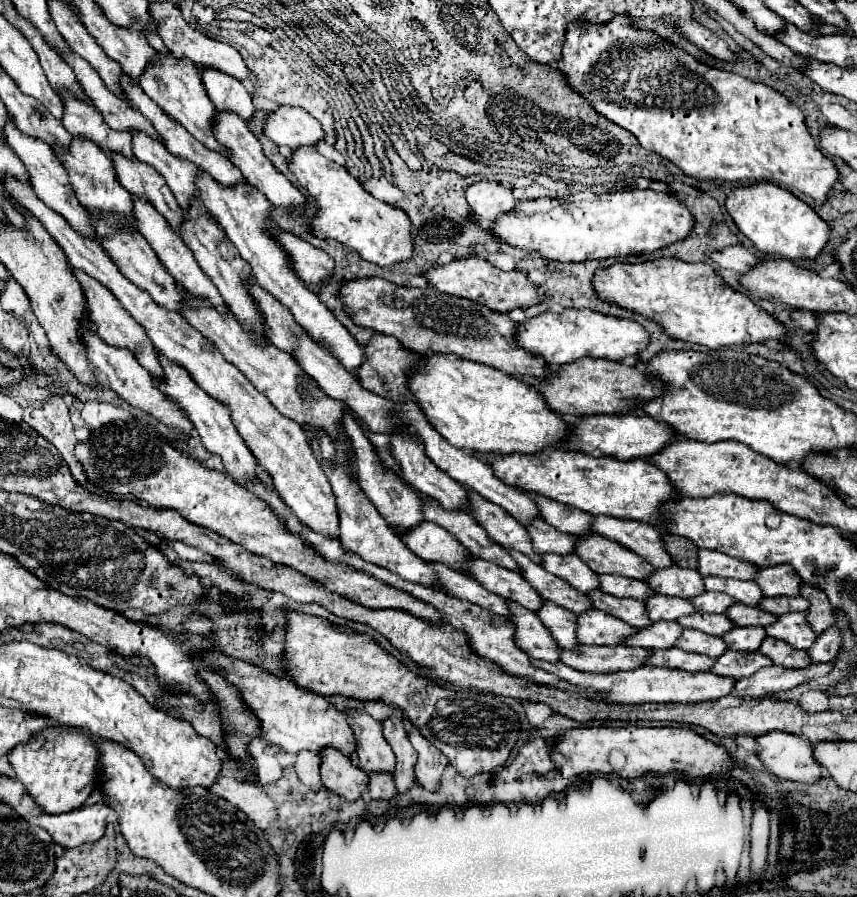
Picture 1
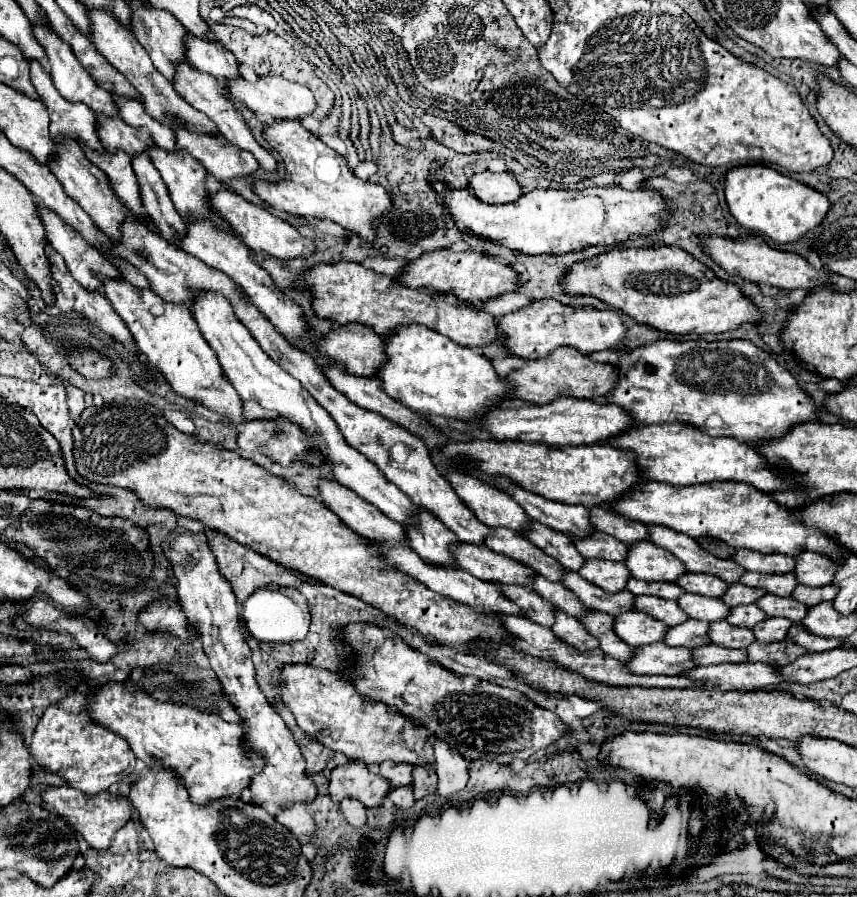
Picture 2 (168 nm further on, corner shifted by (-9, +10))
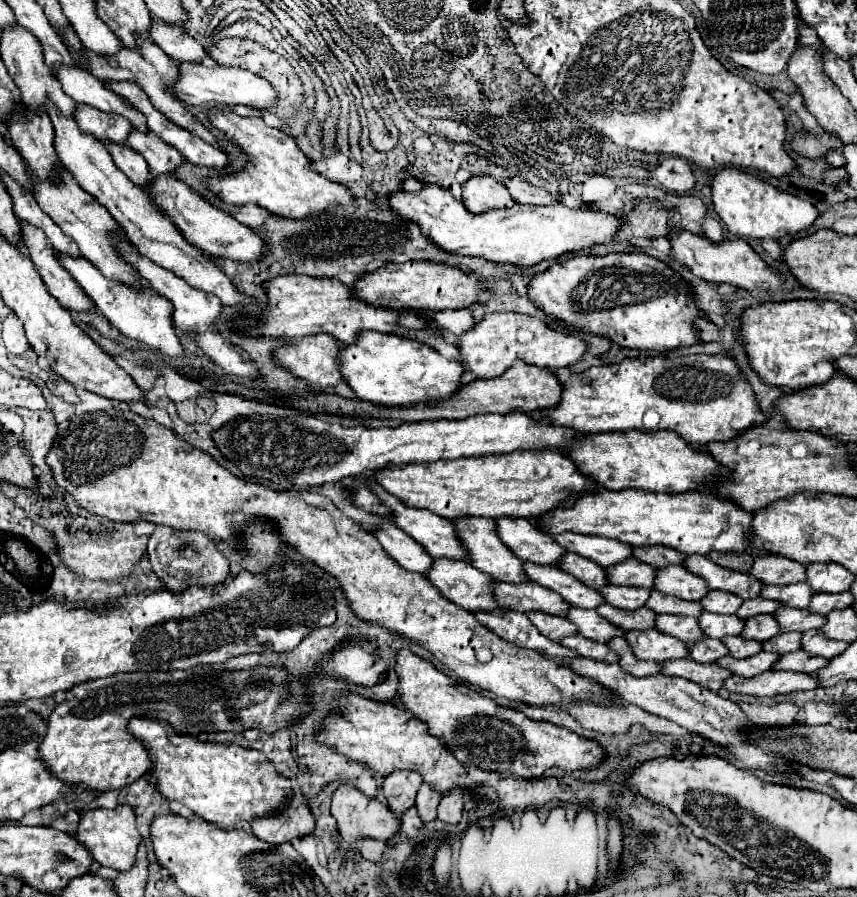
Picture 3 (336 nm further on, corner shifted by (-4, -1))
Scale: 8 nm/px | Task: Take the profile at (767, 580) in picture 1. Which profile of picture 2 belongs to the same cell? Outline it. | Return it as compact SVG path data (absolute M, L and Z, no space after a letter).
M803 551L795 559L795 569L793 569L797 583L807 587L829 585L833 581L835 571L837 571L837 565L829 557L813 551Z

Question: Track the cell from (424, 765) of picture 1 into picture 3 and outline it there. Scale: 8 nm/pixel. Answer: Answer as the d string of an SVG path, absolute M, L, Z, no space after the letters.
M454 788L452 792L442 796L438 806L438 820L446 824L458 824L462 818L462 808L464 808L464 792L462 788Z

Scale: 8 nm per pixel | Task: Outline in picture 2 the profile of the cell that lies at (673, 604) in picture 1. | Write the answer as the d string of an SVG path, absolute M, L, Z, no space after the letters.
M683 593L677 599L677 605L693 619L703 619L703 621L717 621L729 615L729 607L725 603L719 603L719 599L713 597L703 597L703 595L693 595L693 593Z

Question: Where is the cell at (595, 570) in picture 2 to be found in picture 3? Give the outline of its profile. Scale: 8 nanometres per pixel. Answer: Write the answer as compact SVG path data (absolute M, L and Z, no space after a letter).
M610 586L608 590L600 590L600 592L604 592L604 598L608 604L624 610L644 608L650 598L648 588L632 588L632 586Z

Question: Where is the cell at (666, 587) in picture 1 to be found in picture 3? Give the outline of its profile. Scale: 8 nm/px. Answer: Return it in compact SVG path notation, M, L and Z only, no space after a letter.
M710 592L700 600L704 610L716 612L716 614L736 614L736 610L742 606L742 598L730 592Z

